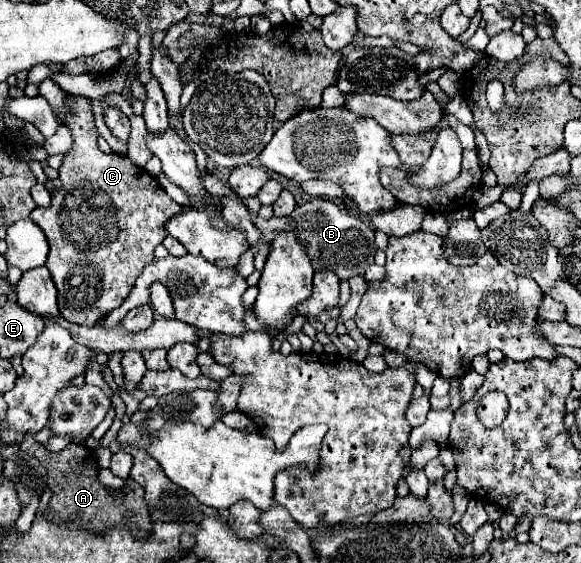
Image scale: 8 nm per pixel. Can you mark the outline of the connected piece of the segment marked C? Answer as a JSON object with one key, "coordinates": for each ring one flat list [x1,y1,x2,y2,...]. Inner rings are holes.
{"coordinates":[[68,95,66,109,66,125,74,135,74,145,66,153,60,167,62,189,52,195,50,207,36,207,30,219,42,227,50,243,46,267,50,269,54,285,58,289,60,315,70,323,92,327,110,311,122,305,142,269,150,263,150,259,154,259,154,249,168,235,164,223,170,217,178,215,182,207,166,195,156,177,152,177,146,169,134,165,126,155,102,153,98,149,98,131,94,125,90,99],[70,109,74,109,76,115,70,115]]}

